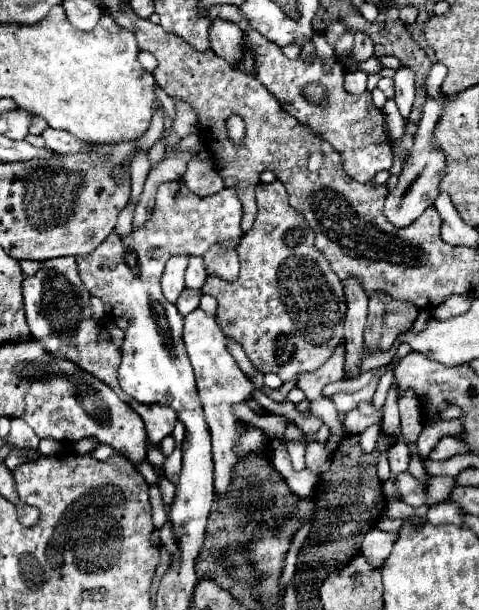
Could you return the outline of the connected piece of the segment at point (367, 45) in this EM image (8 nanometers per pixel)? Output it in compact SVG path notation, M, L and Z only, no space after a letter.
M357 32L355 34L355 46L351 50L351 58L353 62L363 62L367 58L373 56L373 42L365 32Z

